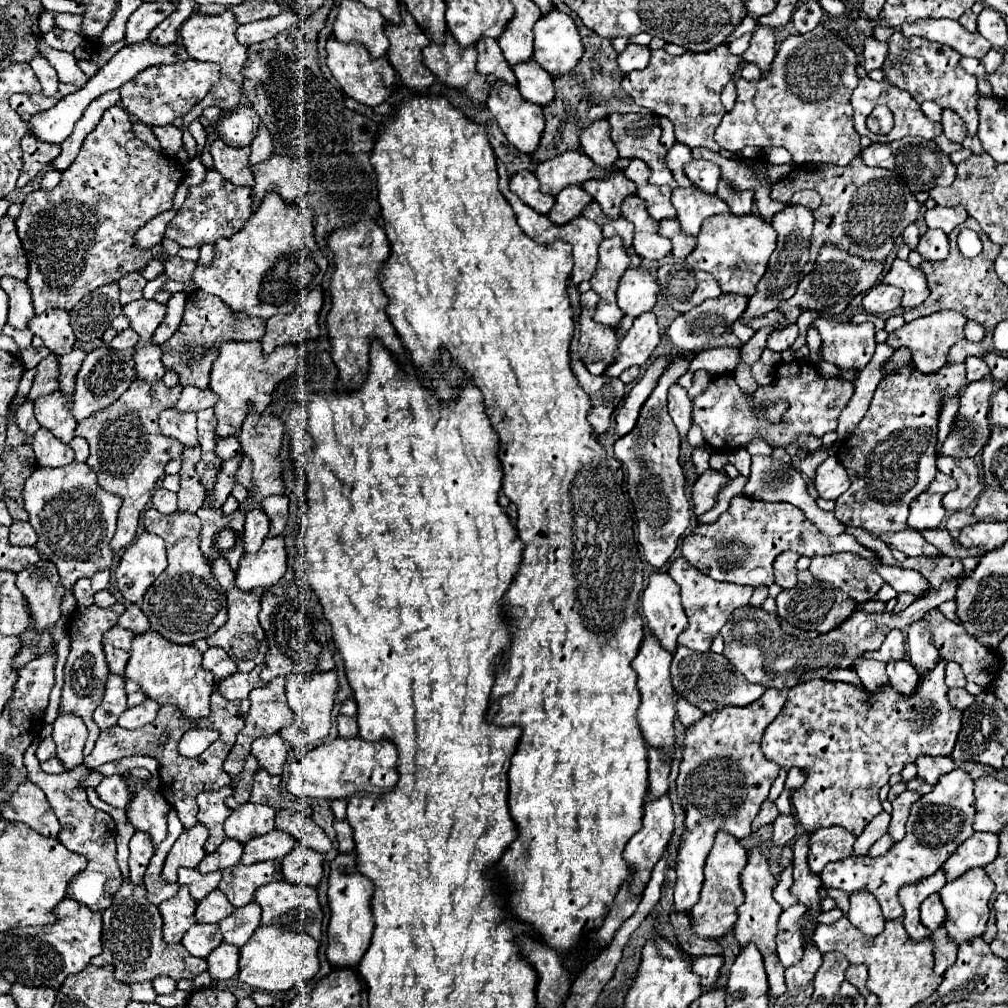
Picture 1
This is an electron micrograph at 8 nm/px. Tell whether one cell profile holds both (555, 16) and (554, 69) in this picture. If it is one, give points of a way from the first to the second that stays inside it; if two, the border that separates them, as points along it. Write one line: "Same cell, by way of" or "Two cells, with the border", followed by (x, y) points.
Same cell, by way of (557, 49)

